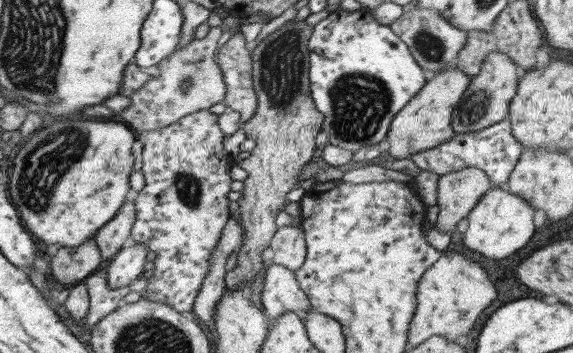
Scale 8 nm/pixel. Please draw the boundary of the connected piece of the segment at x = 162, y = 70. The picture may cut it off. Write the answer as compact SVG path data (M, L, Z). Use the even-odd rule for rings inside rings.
M211 27L207 35L201 39L191 39L189 43L175 49L157 66L157 76L150 76L144 84L130 96L131 104L119 112L124 124L127 124L136 134L148 130L163 128L179 121L183 116L197 110L209 109L222 103L226 90L222 72L216 63L216 51L219 47L220 27ZM183 79L191 80L191 87L181 92L179 86Z

